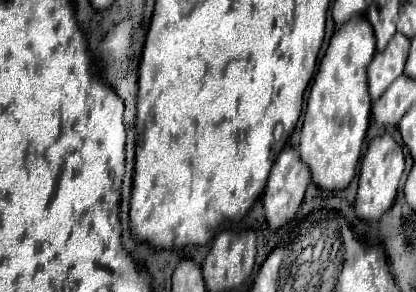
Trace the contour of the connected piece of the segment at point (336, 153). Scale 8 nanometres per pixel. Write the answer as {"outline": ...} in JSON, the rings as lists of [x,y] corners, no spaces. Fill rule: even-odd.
{"outline":[[[356,16],[338,28],[330,46],[320,60],[318,72],[310,86],[310,96],[304,114],[302,138],[298,154],[312,174],[312,182],[324,190],[344,190],[356,176],[356,166],[362,156],[362,144],[370,124],[370,94],[366,68],[376,52],[376,36],[372,24],[364,16]]]}

